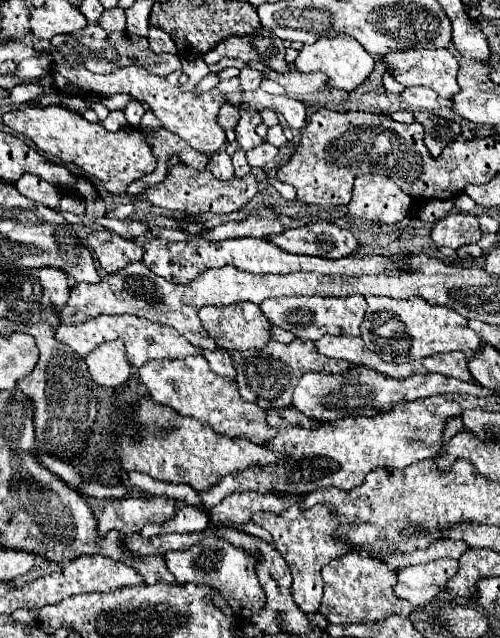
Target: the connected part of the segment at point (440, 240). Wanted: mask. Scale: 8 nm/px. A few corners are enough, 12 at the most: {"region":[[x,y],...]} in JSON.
{"region":[[450,213],[432,229],[432,241],[458,249],[478,243],[470,213]]}

